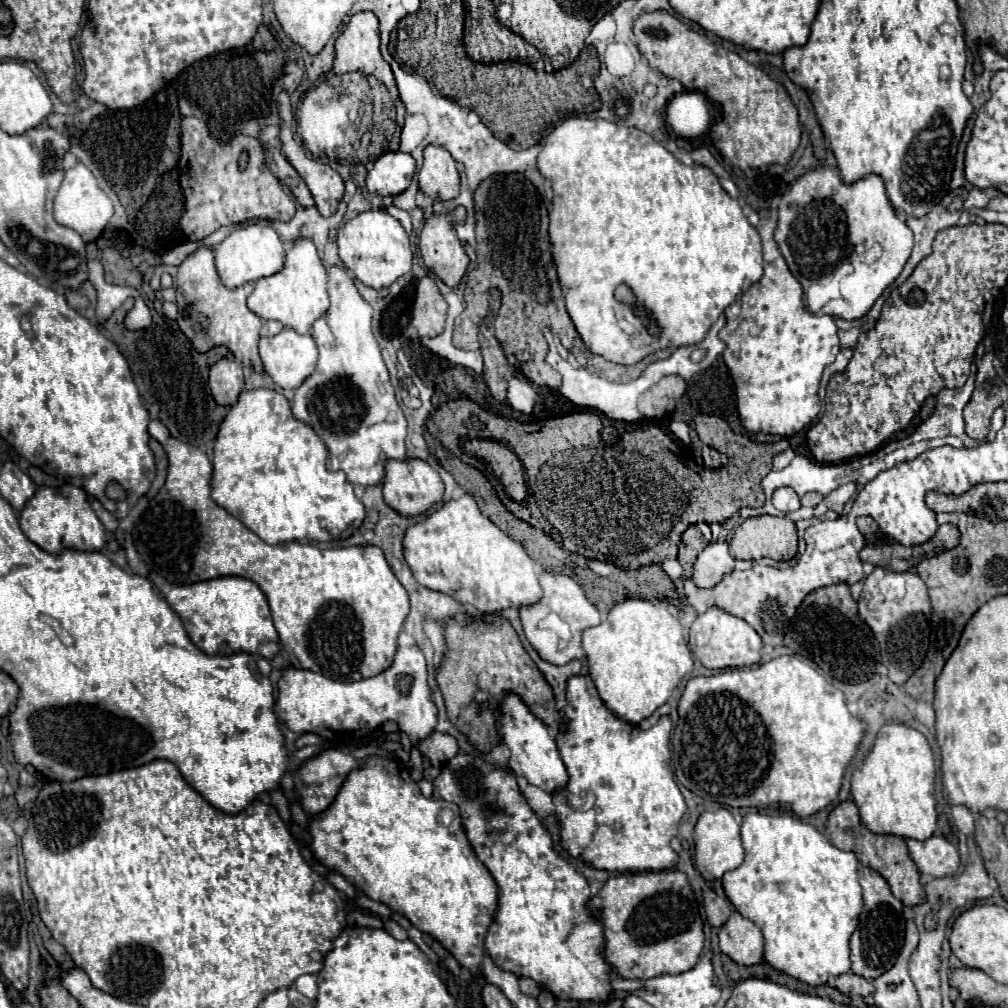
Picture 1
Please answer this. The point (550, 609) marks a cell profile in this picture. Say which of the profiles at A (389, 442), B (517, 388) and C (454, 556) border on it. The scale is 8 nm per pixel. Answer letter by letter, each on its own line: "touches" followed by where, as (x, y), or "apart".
A: apart
B: apart
C: touches (534, 602)

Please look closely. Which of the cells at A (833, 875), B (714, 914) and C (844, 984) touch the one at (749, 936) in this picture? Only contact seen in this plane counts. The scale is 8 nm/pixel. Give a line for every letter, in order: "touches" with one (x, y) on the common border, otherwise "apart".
A: touches (760, 929)
B: touches (727, 920)
C: apart

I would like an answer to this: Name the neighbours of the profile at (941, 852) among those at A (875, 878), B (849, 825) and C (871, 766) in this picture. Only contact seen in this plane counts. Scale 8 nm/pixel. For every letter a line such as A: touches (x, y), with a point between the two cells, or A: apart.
A: apart
B: touches (912, 858)
C: touches (920, 840)

